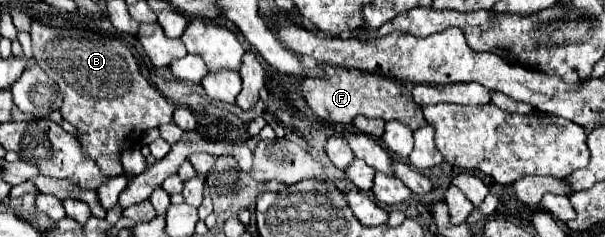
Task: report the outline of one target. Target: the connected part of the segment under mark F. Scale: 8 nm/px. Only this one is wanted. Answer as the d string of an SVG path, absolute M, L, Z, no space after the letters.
M323 66L325 76L323 78L309 78L301 82L301 94L307 100L313 114L317 114L323 120L349 124L355 116L363 114L367 118L383 118L387 120L399 120L411 130L417 130L425 126L423 108L413 102L411 90L407 86L401 86L395 80L383 78L379 74L367 74L361 70L345 70L335 66Z

